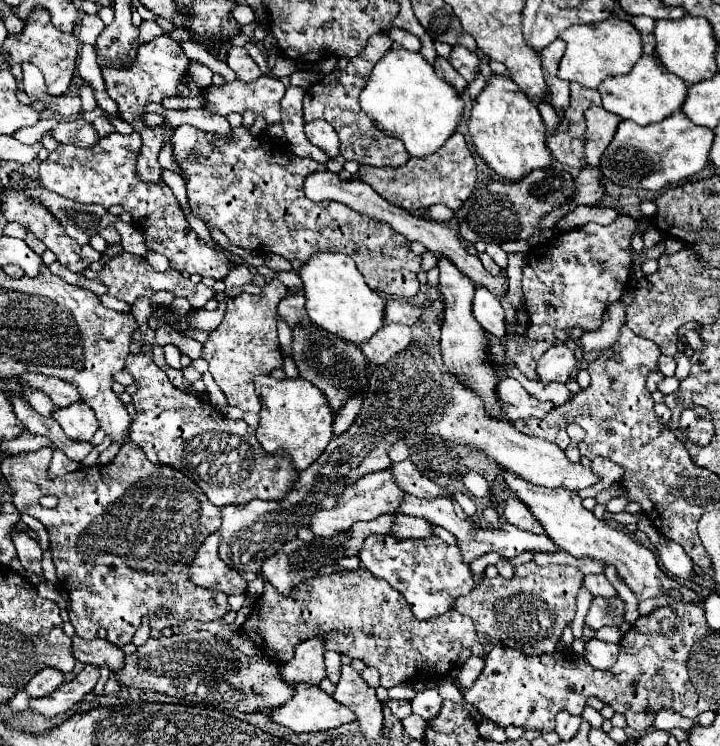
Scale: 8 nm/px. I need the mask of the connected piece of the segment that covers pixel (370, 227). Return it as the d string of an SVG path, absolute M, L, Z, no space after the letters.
M181 125L181 127L175 129L175 133L173 133L173 137L171 137L171 145L173 145L173 151L175 151L175 159L179 161L183 173L185 173L187 195L189 195L189 205L191 205L193 213L195 213L197 217L201 217L205 223L211 223L213 227L221 229L237 247L251 249L251 251L261 249L263 255L265 255L265 253L283 255L285 259L291 261L291 265L293 265L295 271L299 269L299 265L303 265L303 261L305 261L307 257L311 257L311 255L315 255L315 253L319 253L319 251L339 251L339 253L345 253L345 255L349 255L349 257L355 259L357 269L361 271L361 275L365 277L367 285L369 285L373 291L385 293L385 295L391 295L391 297L401 297L401 299L409 299L409 297L417 295L417 291L419 291L417 273L419 273L419 269L421 269L421 255L413 253L413 251L407 247L407 239L405 239L403 235L395 233L387 223L377 221L377 219L371 219L371 217L367 217L367 215L361 215L361 213L353 211L351 207L347 207L347 205L343 205L343 203L337 203L337 201L321 201L321 203L315 203L315 201L309 201L309 199L305 197L305 193L303 193L303 181L305 181L305 177L307 177L309 173L315 173L315 171L327 171L325 165L315 163L315 161L311 161L311 159L301 159L301 157L297 157L295 153L291 153L291 149L289 149L289 145L287 145L285 141L277 141L277 139L265 137L265 143L263 143L263 135L253 137L253 135L249 133L249 127L245 127L245 125L235 127L231 135L215 135L215 133L199 131L199 129L195 129L193 125Z

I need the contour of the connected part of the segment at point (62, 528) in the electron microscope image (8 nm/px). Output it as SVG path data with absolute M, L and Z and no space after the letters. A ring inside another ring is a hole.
M127 441L109 465L79 467L75 473L49 479L47 465L51 453L49 447L43 447L31 453L9 455L1 461L1 473L13 489L13 505L17 505L19 513L39 519L49 533L49 549L57 577L71 599L69 621L79 637L95 639L97 631L105 629L107 641L123 647L131 643L143 617L149 619L151 629L165 629L179 625L185 619L215 621L231 611L227 595L195 587L185 575L185 559L191 559L191 551L195 551L207 535L219 529L219 507L211 505L189 477L183 477L183 473L171 467L153 465L133 441ZM43 495L55 495L59 499L57 507L41 507L39 497ZM157 609L169 609L171 615L161 617L157 615Z

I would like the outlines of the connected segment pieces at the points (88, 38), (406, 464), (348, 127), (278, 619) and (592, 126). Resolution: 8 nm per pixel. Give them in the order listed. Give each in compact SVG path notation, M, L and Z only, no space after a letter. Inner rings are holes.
M85 15L81 21L81 33L79 33L79 41L85 45L95 45L95 39L99 37L99 33L103 31L103 21L99 19L99 15Z
M407 457L401 463L395 463L391 467L391 471L395 473L395 479L399 481L399 485L409 495L415 495L419 499L435 499L435 497L449 497L449 499L453 499L453 495L449 491L445 491L441 485L437 485L427 475L423 475L417 469L417 465L413 463L411 457Z
M383 33L371 37L371 41L367 41L365 49L355 57L349 59L347 67L333 71L331 75L327 75L325 79L313 83L305 93L303 99L303 117L305 121L315 121L315 119L325 119L327 123L333 125L333 129L339 135L339 145L341 145L341 155L347 161L357 161L359 165L373 165L373 167L385 167L385 165L403 165L407 163L407 159L411 157L403 145L403 141L381 133L381 129L375 127L375 123L363 113L361 105L359 105L359 93L363 89L363 85L367 83L367 77L371 73L371 69L375 67L375 63L379 61L379 57L383 57L383 53L387 53L391 49L391 39Z
M367 569L343 571L343 573L333 573L327 577L315 577L315 579L303 581L301 585L293 587L291 597L279 597L275 589L265 585L263 595L255 603L255 617L243 623L243 631L255 645L263 649L263 653L267 653L275 661L291 659L295 645L299 641L305 641L319 633L325 637L325 645L329 649L335 649L339 653L349 653L353 659L361 659L369 667L375 667L381 673L381 687L385 689L391 689L399 685L401 681L427 681L429 683L429 681L439 681L441 677L447 677L445 673L455 669L459 651L463 647L469 647L473 655L479 655L483 659L487 655L483 651L483 645L479 643L477 631L469 617L457 613L455 609L449 609L447 615L419 621L407 607L405 597L383 579L375 577L373 573L367 573Z
M589 107L585 111L585 161L591 167L599 165L599 157L603 155L603 149L611 143L611 137L615 135L615 129L619 125L619 117L607 113L603 107Z

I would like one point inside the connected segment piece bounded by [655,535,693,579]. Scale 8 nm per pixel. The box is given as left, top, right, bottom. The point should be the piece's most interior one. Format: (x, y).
(671, 554)

